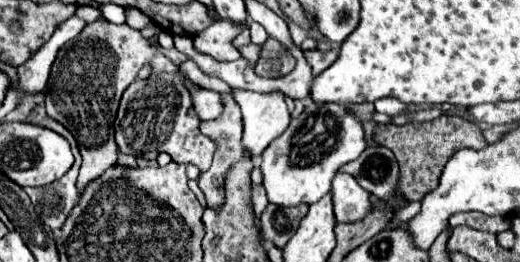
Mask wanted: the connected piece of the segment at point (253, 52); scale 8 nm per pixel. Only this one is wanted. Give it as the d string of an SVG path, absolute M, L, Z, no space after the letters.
M253 42L251 44L247 44L247 46L241 46L241 56L251 64L251 66L255 66L257 64L257 60L259 60L259 52L261 52L261 48L263 46L255 46Z

